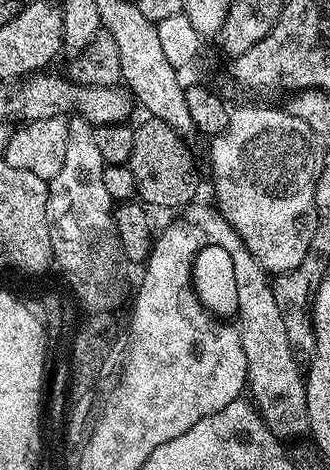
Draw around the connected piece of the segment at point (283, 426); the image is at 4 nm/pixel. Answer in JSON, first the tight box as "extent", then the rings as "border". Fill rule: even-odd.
{"extent":[186,204,307,439],"border":[[[192,204],[186,210],[186,220],[194,225],[208,242],[225,247],[233,259],[239,308],[237,325],[241,347],[244,348],[245,359],[248,361],[247,385],[250,400],[276,437],[288,439],[287,437],[297,433],[306,434],[307,386],[301,369],[299,373],[300,362],[289,347],[289,338],[285,336],[285,322],[281,320],[277,299],[273,299],[272,278],[267,270],[256,263],[255,256],[245,248],[235,228],[224,219],[218,208],[210,204],[199,204]]]}

